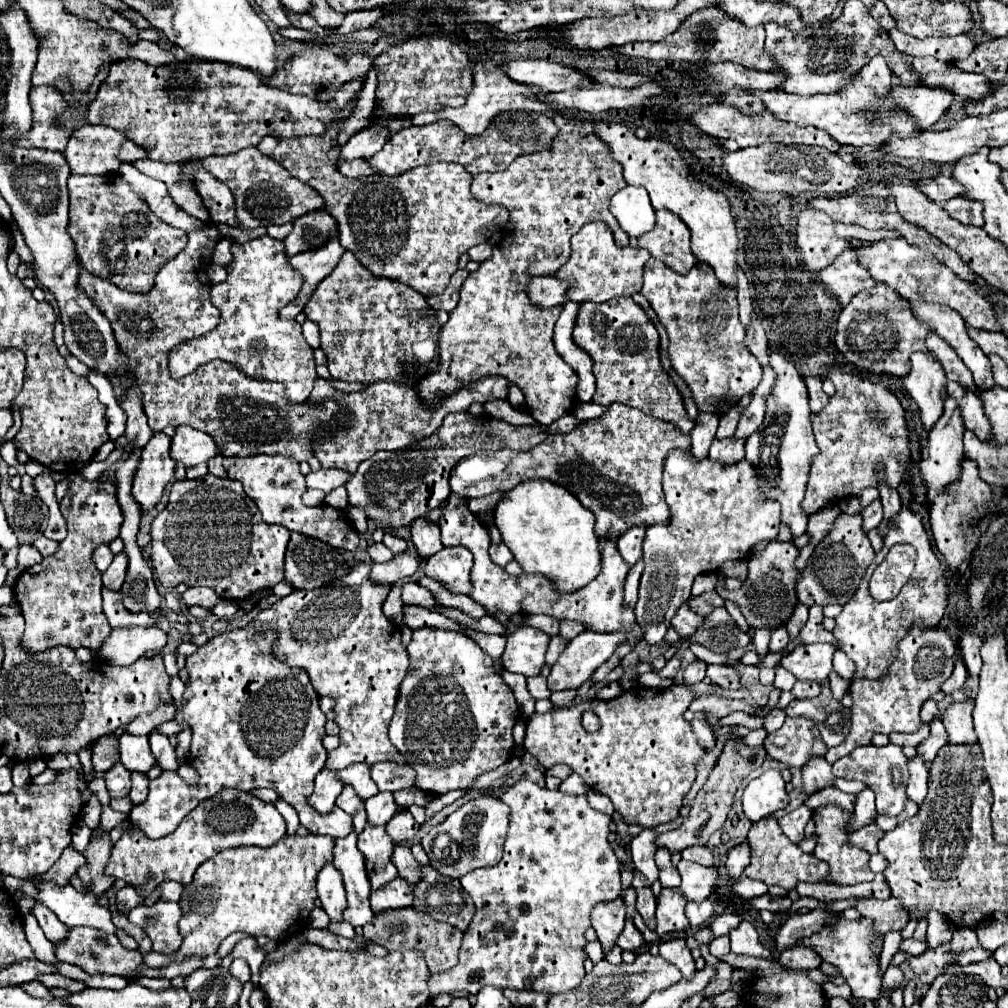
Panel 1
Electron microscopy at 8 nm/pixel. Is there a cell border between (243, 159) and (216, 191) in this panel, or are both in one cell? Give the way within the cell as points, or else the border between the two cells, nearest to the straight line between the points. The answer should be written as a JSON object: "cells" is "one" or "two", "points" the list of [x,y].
{"cells":"two","points":[[199,167],[206,169],[218,180],[227,184],[228,188],[232,191],[239,228]]}

